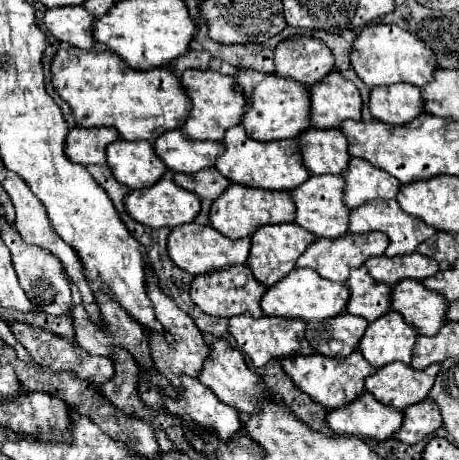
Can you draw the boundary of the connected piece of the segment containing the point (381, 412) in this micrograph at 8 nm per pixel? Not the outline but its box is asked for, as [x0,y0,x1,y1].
[326,393,404,441]

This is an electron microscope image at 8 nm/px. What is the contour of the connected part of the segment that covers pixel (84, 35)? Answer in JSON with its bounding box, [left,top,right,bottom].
[44,5,96,51]

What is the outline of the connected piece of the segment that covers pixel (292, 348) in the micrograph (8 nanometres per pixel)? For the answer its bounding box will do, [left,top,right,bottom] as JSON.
[230,313,314,367]

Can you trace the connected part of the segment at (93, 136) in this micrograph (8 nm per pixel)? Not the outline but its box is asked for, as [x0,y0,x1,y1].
[66,127,118,163]

